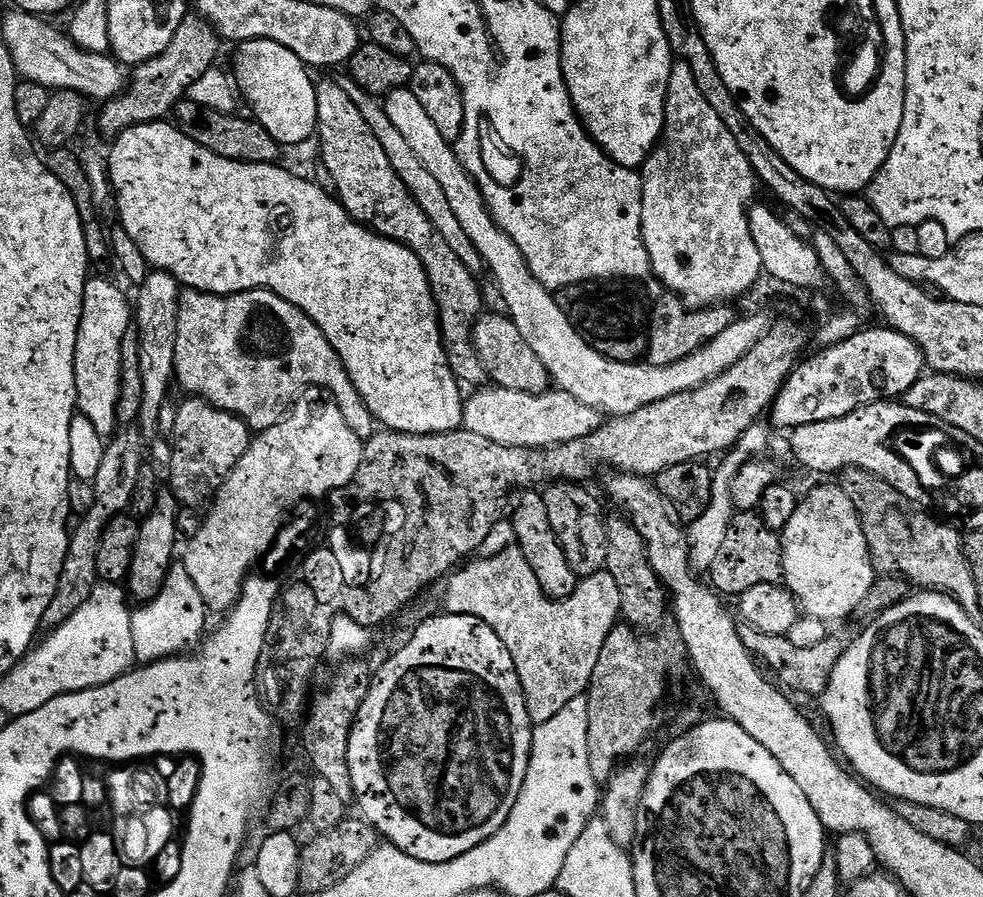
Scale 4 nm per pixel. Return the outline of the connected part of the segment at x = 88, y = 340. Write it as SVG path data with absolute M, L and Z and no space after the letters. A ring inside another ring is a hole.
M89 279L84 288L84 305L82 306L82 322L78 326L78 346L74 358L74 374L76 375L76 402L79 415L85 416L94 424L98 434L108 438L117 431L116 415L118 414L118 394L122 378L122 338L126 338L126 328L134 322L134 308L124 297L124 292L116 284L108 280Z

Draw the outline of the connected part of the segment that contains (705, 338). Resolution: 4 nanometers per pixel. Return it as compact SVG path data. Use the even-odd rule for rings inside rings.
M664 294L657 302L656 309L653 307L650 312L647 363L653 368L661 368L674 362L682 362L690 354L704 348L714 338L718 338L718 334L722 334L722 330L735 324L737 319L738 313L727 303L711 308L690 308L679 296Z

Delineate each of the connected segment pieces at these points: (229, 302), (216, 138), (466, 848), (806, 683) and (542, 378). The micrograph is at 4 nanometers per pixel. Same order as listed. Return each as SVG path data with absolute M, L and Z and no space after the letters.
M251 288L248 292L239 292L233 296L211 296L208 292L181 291L180 305L178 306L178 334L176 335L176 345L174 346L174 370L176 371L175 383L178 385L178 388L184 391L184 394L197 400L210 402L218 410L226 410L230 414L242 418L247 422L249 429L256 434L270 430L282 419L280 400L288 400L287 402L295 401L303 393L300 392L303 388L312 387L320 388L316 390L323 390L331 399L336 401L338 410L342 410L342 418L346 418L346 426L350 426L350 430L354 430L354 434L358 434L360 440L367 442L378 431L376 416L366 406L362 394L358 394L358 390L354 386L346 366L341 362L340 355L334 350L334 346L330 346L326 334L322 334L320 327L305 312L298 310L278 294L268 292L264 288Z
M185 98L176 103L174 123L187 136L194 138L194 142L198 142L206 150L210 150L222 158L237 160L243 164L276 164L279 161L280 152L282 152L281 144L256 119L240 115L206 110Z
M439 615L432 616L425 624L418 625L416 633L380 669L375 669L372 685L366 694L366 702L362 702L362 710L352 727L348 751L350 782L354 782L354 804L355 807L360 807L359 815L393 848L410 854L410 858L418 858L431 864L450 862L474 850L474 846L489 840L506 822L506 818L510 818L510 810L514 810L514 802L518 802L522 782L526 782L534 731L518 670L514 670L514 658L510 658L510 650L502 646L502 638L498 638L498 634L494 634L494 630L486 626L486 622L473 616Z
M741 623L739 630L746 650L751 656L755 656L761 665L769 664L776 671L777 677L775 676L775 679L789 693L805 692L806 695L816 696L816 698L823 697L826 686L830 682L830 676L834 674L834 668L838 666L838 662L846 649L843 643L840 645L840 640L836 634L828 635L822 642L818 642L818 646L803 648L802 646L794 646L794 642L790 642L787 636L762 634L762 630L754 630L754 626L746 623Z
M481 314L472 331L472 341L478 350L478 358L482 358L482 366L486 370L488 380L495 387L506 390L518 390L527 394L549 391L550 377L546 366L542 366L542 358L526 346L526 338L518 334L518 326L508 319L507 315L488 316Z

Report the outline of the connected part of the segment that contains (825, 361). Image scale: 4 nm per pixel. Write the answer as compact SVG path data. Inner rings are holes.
M887 326L865 327L838 346L817 351L817 356L796 365L770 409L771 423L791 430L810 422L846 418L854 410L880 400L895 401L925 375L924 352L906 334Z

